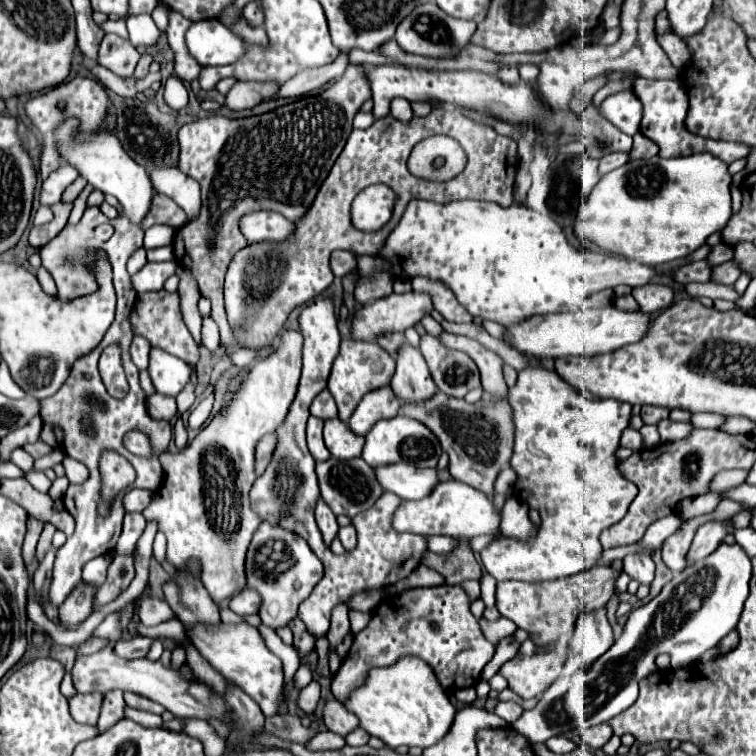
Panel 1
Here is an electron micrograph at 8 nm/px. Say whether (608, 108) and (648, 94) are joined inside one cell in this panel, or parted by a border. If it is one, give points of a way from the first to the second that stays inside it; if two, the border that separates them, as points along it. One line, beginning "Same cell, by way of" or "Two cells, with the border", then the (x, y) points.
Two cells, with the border (632, 89), (635, 92), (635, 95), (639, 98), (639, 101), (641, 101), (641, 103), (643, 104), (643, 114), (640, 124), (640, 132)

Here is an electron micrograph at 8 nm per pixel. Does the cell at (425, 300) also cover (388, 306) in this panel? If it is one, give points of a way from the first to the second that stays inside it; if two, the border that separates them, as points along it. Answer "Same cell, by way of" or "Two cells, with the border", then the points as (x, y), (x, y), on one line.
Same cell, by way of (406, 307)

